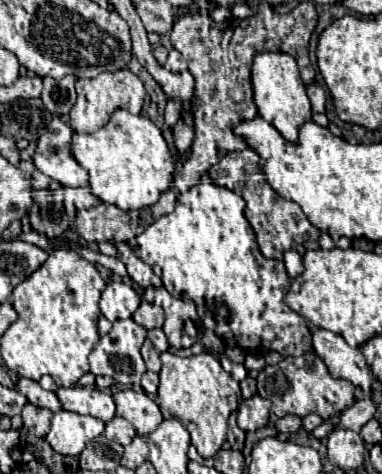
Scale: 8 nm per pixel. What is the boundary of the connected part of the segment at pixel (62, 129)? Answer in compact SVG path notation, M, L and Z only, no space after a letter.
M54 117L50 123L50 131L46 131L38 139L34 165L38 167L38 171L46 173L64 187L86 187L88 171L72 157L70 141L72 129L58 117Z

